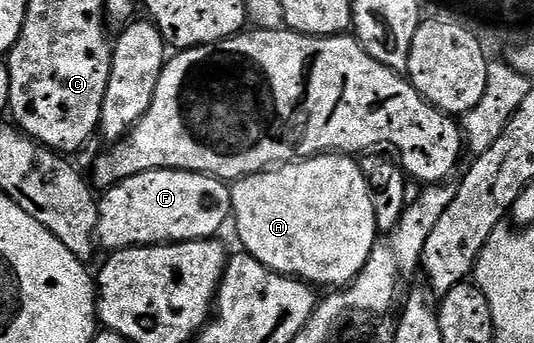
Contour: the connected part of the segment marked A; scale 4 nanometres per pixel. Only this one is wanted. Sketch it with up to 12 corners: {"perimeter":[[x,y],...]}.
{"perimeter":[[339,151],[231,186],[243,252],[347,287],[378,240]]}

